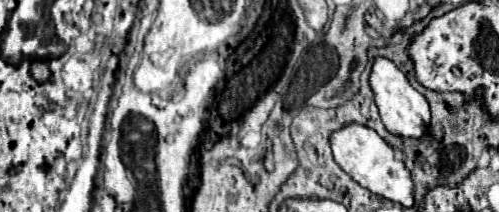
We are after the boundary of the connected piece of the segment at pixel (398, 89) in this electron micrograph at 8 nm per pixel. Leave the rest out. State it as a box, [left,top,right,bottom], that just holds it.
[369,57,431,139]

